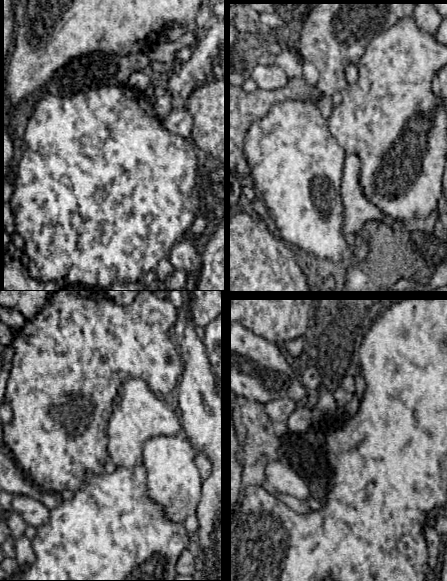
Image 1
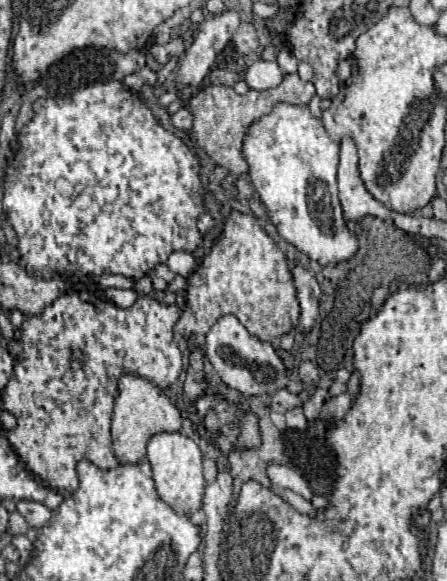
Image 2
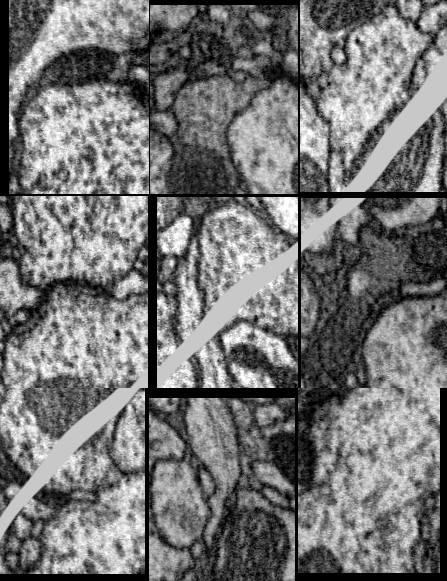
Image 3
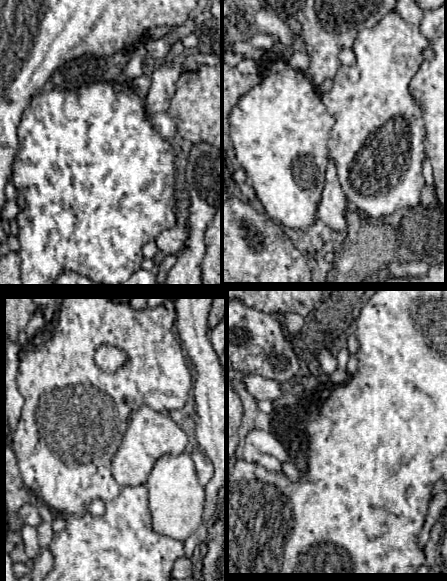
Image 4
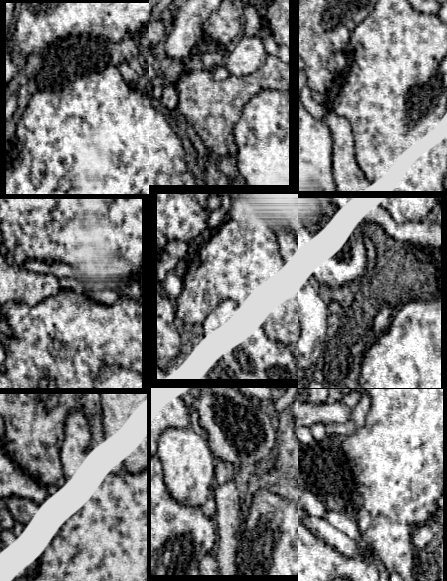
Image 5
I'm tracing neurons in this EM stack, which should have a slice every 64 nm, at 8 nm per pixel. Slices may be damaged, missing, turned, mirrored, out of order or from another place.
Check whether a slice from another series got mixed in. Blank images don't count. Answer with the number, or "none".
none

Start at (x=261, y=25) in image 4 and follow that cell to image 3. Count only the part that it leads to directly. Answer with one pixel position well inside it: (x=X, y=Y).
(x=263, y=21)

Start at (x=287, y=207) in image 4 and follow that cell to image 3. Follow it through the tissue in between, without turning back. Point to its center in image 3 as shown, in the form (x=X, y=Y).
(x=280, y=150)

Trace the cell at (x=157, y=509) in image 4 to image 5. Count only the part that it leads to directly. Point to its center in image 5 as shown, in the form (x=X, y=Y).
(x=189, y=469)

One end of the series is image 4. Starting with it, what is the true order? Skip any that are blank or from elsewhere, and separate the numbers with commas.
4, 3, 1, 2, 5

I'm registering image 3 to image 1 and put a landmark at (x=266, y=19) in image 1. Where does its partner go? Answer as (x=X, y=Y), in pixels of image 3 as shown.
(x=251, y=11)

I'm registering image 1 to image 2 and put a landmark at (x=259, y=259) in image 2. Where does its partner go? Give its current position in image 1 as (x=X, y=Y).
(x=265, y=263)

